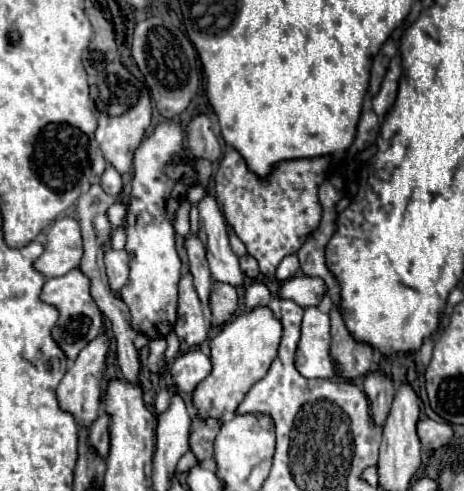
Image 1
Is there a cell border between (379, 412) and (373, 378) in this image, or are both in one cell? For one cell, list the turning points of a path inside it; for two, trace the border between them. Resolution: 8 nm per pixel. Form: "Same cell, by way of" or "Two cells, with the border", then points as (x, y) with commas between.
Same cell, by way of (383, 393)

